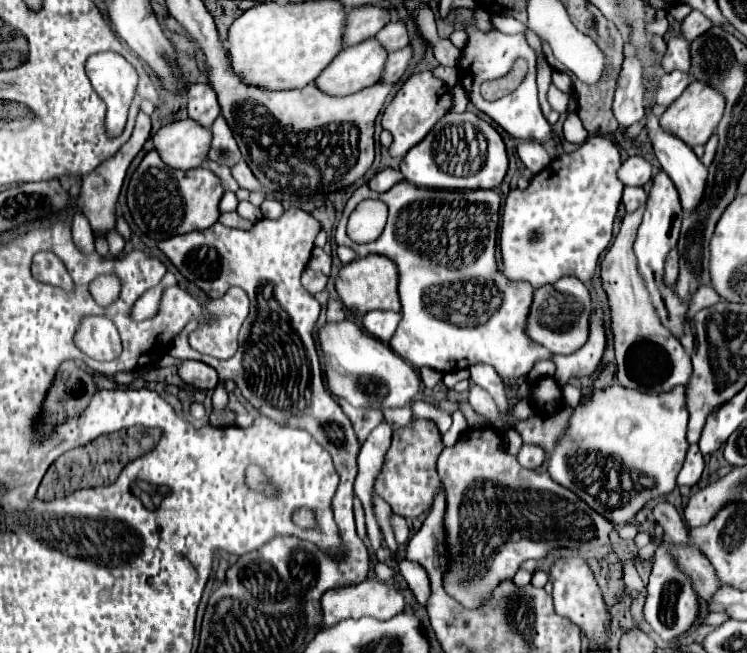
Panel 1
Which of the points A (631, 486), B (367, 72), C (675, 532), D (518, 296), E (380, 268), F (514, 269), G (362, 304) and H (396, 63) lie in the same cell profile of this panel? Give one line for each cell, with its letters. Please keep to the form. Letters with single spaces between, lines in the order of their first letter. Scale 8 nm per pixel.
A
B
C
D
E G
F
H

